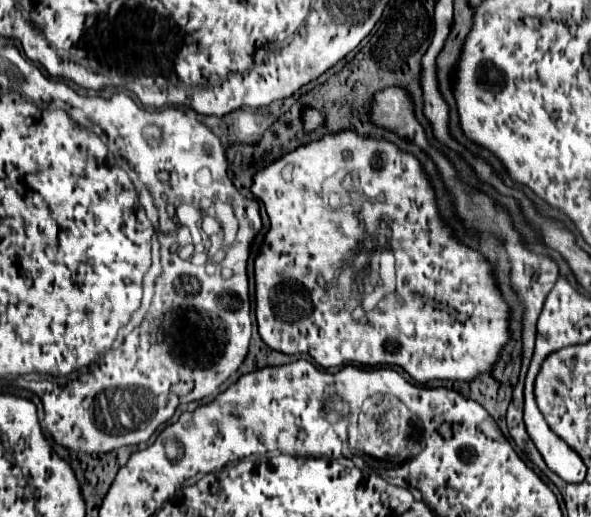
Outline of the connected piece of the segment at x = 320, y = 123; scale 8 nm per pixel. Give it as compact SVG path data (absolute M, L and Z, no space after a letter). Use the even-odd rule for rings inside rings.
M309 107L309 109L303 111L303 117L301 117L301 119L303 119L303 129L305 129L305 133L311 133L311 131L317 131L317 129L325 127L327 115L325 115L323 111L317 111L317 109Z

